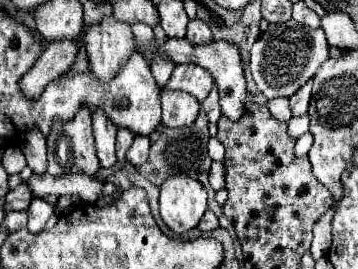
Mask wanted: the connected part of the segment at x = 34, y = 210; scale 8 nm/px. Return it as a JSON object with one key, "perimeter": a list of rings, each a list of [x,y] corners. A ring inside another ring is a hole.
{"perimeter":[[[35,199],[35,201],[29,205],[27,213],[29,213],[27,229],[29,229],[29,233],[37,235],[37,233],[43,231],[43,227],[47,225],[49,217],[51,217],[55,211],[53,211],[53,205],[51,205],[51,203],[47,203],[47,201],[43,201],[43,199]]]}

